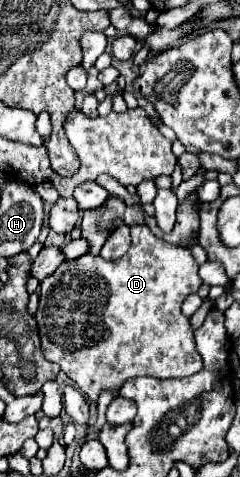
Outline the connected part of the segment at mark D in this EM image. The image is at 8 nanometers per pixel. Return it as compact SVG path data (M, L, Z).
M132 224L130 232L132 232L132 246L122 258L118 258L118 260L104 260L102 256L84 254L84 256L80 256L76 260L62 262L56 268L56 272L46 276L44 282L40 284L40 308L38 308L38 314L36 314L36 322L38 322L40 340L42 340L42 352L44 352L46 360L56 362L60 366L60 370L66 376L70 376L74 386L82 394L86 394L86 398L92 400L92 402L96 402L100 392L106 390L106 388L112 390L114 396L118 396L120 386L126 380L136 378L136 376L152 376L152 378L164 378L164 380L166 378L186 378L186 376L192 376L194 372L198 372L202 368L202 358L200 358L200 354L194 348L194 328L192 328L190 320L180 310L184 298L194 294L200 288L200 284L202 284L202 280L198 276L198 262L194 260L194 256L192 256L192 252L188 248L182 248L178 244L170 244L170 242L166 242L162 238L156 238L146 224Z

